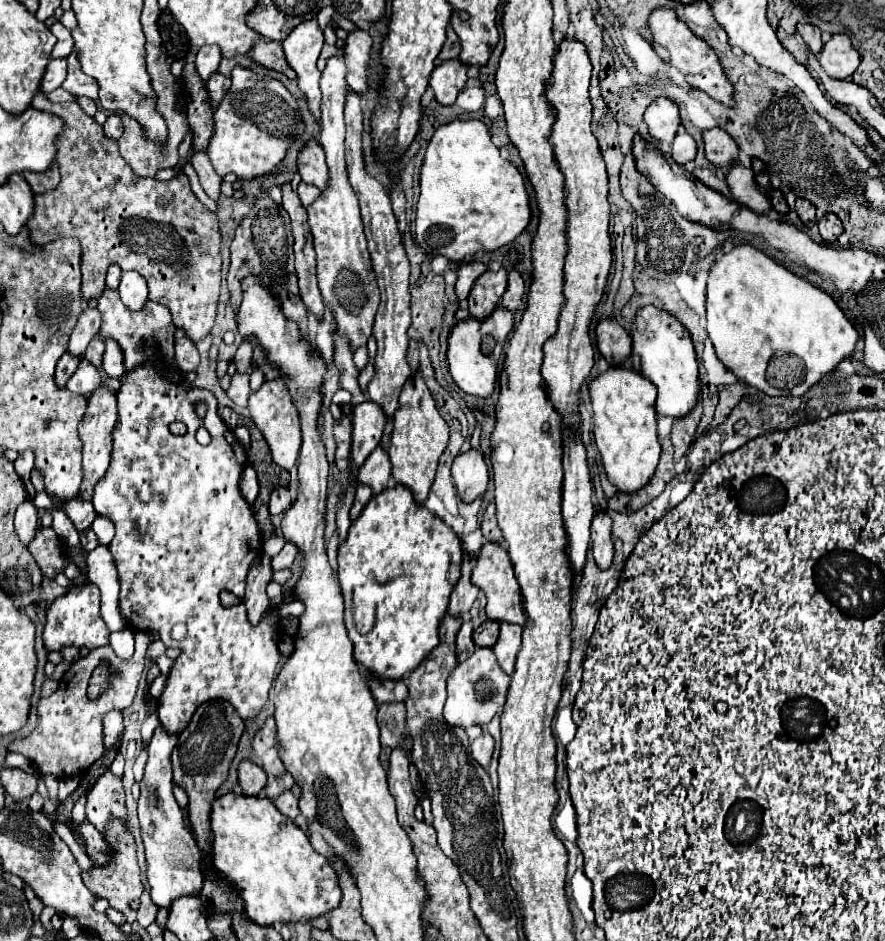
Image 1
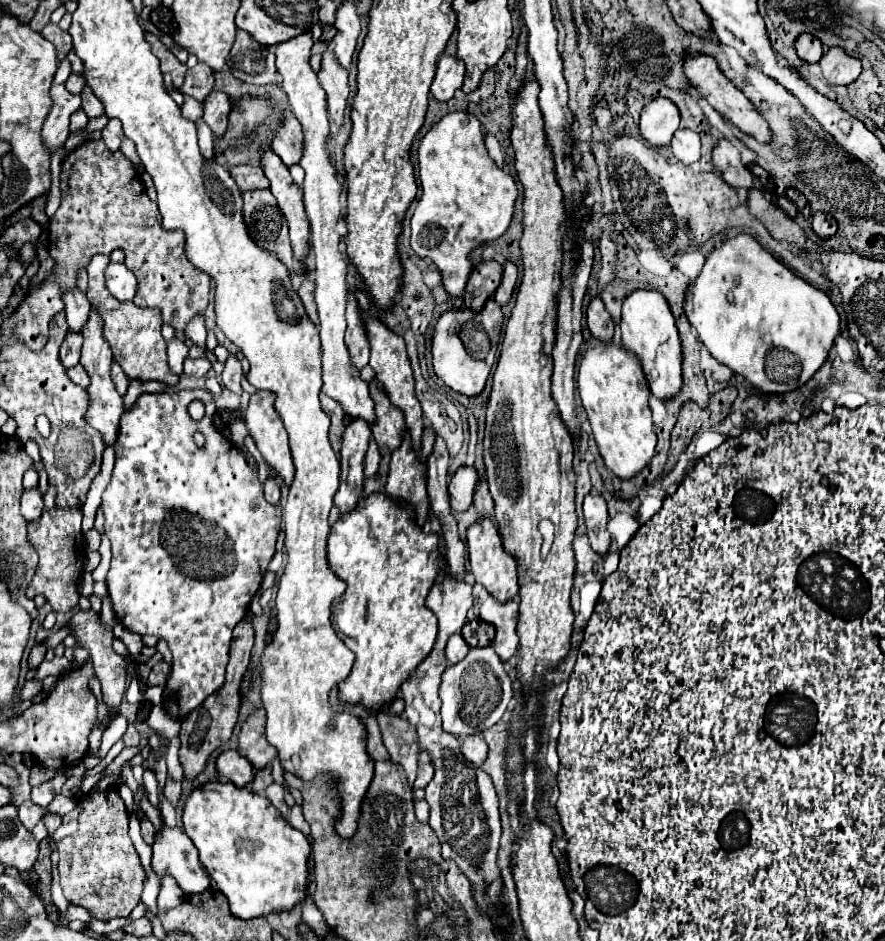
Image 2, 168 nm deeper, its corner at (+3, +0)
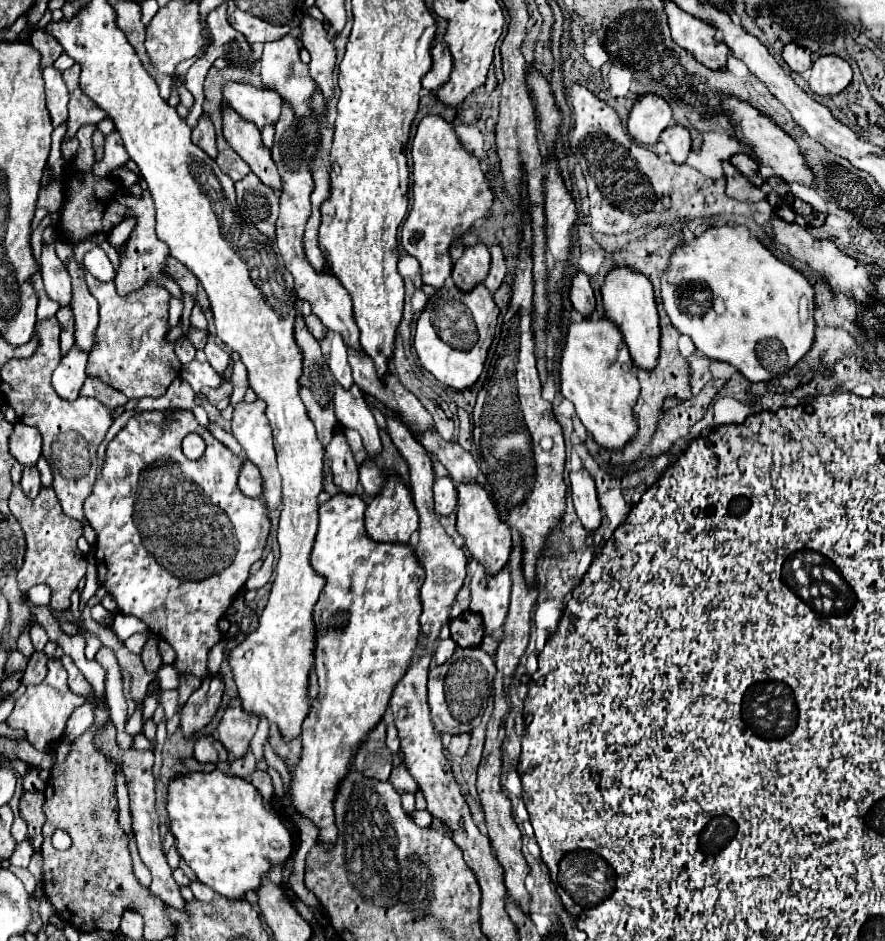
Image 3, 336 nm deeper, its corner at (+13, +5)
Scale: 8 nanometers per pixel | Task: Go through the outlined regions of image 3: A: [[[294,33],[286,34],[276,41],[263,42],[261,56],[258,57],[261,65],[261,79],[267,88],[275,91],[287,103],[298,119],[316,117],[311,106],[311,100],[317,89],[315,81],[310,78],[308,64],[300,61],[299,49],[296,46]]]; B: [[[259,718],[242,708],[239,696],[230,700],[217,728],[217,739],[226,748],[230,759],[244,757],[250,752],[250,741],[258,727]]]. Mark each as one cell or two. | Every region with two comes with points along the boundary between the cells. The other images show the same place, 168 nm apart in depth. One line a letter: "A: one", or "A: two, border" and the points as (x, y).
A: one
B: one

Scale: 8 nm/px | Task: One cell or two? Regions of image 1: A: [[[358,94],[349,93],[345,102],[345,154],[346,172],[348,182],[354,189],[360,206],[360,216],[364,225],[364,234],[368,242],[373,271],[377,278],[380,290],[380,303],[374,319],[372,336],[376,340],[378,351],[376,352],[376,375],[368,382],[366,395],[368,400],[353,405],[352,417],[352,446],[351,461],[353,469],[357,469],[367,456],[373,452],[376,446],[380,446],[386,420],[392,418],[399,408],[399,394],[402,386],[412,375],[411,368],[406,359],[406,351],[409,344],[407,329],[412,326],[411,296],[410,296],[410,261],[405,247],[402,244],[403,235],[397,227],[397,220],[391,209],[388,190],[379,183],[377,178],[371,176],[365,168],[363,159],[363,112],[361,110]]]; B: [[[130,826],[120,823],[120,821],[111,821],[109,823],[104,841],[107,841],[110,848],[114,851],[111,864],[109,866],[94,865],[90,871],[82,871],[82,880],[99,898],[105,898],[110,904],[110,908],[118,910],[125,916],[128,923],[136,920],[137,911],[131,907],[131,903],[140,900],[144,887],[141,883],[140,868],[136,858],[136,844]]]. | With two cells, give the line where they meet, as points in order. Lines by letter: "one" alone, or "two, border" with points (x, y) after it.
A: two, border (368, 399), (376, 402), (388, 418)
B: one

